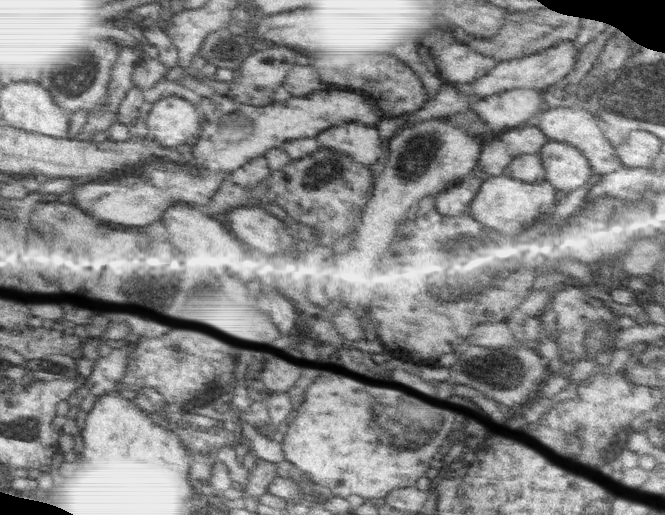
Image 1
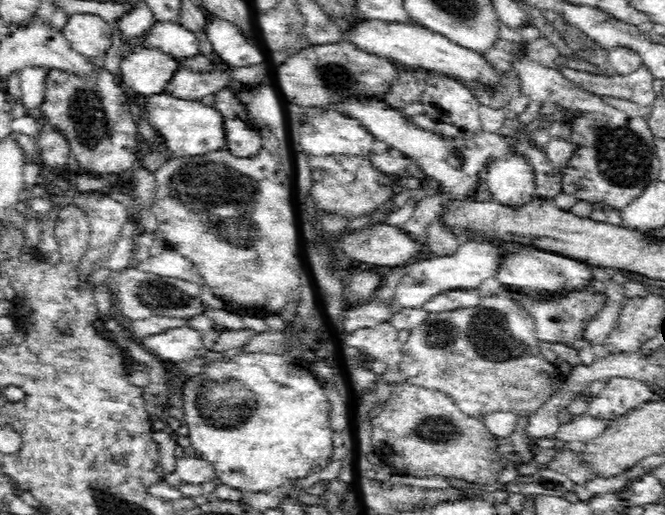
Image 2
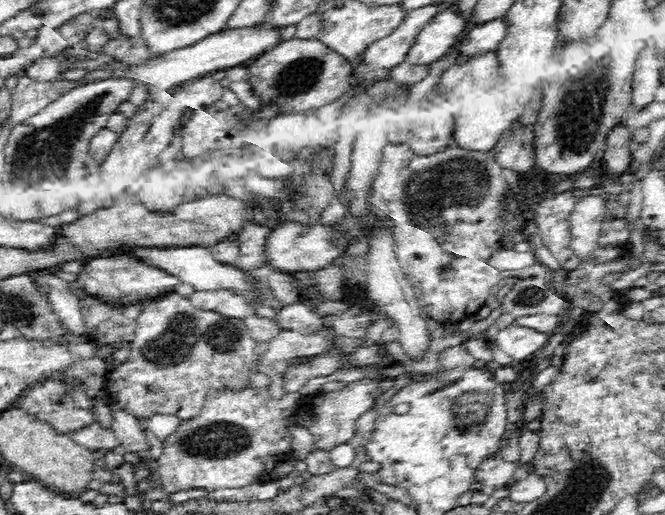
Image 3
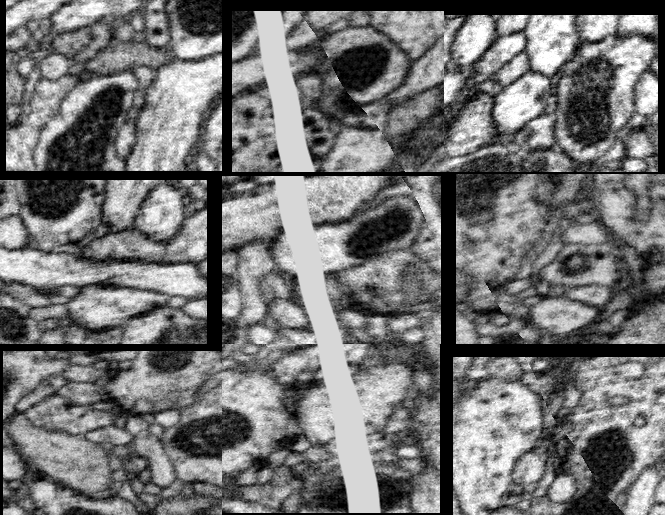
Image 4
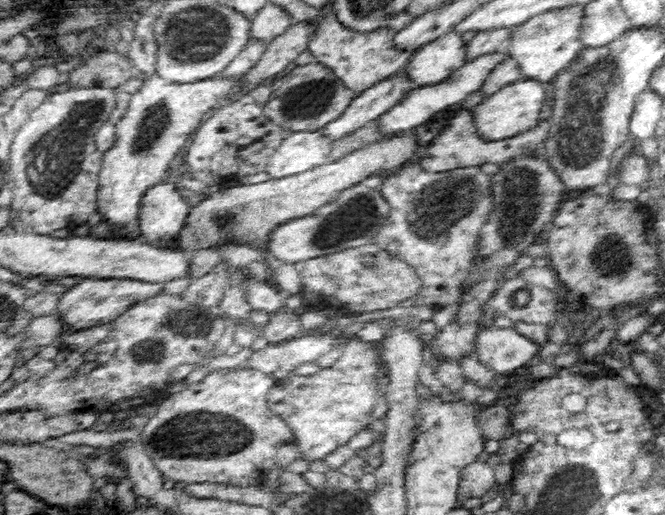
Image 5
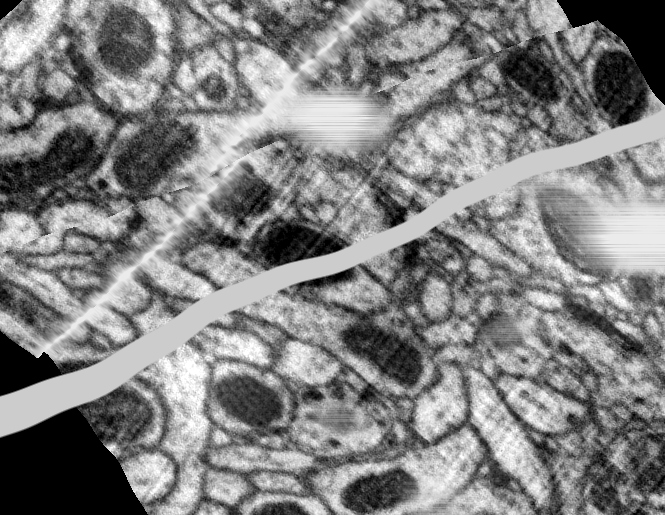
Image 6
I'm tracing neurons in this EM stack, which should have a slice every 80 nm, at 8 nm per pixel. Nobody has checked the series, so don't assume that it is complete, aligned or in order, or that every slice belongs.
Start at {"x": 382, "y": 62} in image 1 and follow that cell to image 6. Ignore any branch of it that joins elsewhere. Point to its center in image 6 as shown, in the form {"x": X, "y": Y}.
{"x": 248, "y": 401}

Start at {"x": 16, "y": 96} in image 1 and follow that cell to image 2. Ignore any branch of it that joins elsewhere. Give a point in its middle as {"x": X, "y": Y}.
{"x": 662, "y": 202}

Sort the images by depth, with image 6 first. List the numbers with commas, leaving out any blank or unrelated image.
6, 5, 4, 3, 2, 1

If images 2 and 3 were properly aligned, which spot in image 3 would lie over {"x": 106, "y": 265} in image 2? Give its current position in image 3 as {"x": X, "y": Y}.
{"x": 554, "y": 256}

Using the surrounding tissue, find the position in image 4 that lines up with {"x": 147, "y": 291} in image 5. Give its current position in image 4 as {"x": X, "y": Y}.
{"x": 153, "y": 304}

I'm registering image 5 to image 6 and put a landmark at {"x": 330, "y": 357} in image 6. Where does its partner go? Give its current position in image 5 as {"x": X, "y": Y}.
{"x": 278, "y": 178}

